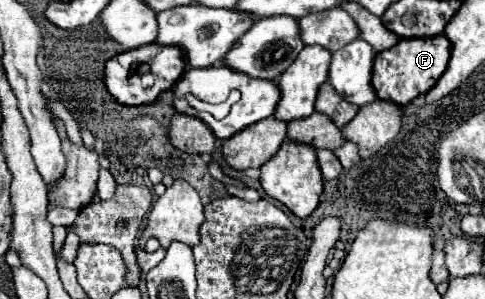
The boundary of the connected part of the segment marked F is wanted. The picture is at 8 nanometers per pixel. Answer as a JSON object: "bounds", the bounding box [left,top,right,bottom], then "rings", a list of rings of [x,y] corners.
{"bounds":[373,34,451,106],"rings":[[[439,34],[433,38],[403,38],[389,50],[375,56],[373,66],[373,86],[379,98],[391,100],[399,106],[415,100],[417,96],[429,92],[437,80],[443,76],[451,56],[451,42],[447,36]]]}

